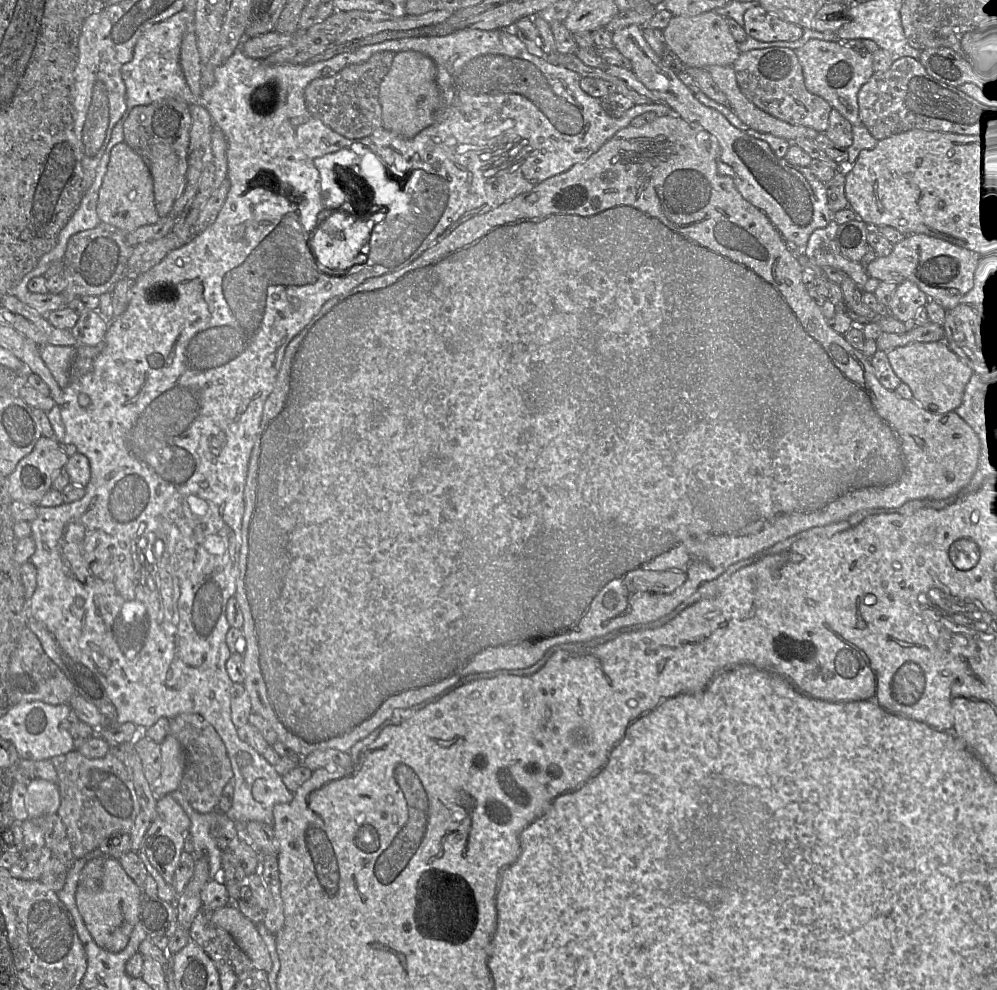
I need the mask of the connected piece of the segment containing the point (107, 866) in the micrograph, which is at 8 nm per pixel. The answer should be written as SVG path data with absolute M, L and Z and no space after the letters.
M107 858L104 864L104 873L99 891L90 891L83 886L76 890L76 905L84 923L98 946L110 952L118 952L127 945L134 925L138 922L140 890L134 881L127 875L119 861Z

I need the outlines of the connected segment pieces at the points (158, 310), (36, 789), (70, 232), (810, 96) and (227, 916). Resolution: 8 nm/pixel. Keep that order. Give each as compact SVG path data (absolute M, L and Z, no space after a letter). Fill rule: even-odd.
M182 10L154 24L140 36L134 47L132 59L121 68L121 75L126 86L127 110L166 98L179 99L190 106L203 106L209 112L213 126L223 132L227 141L229 191L212 225L189 243L170 251L159 263L136 278L130 291L127 309L108 326L104 348L95 359L92 370L70 381L69 385L63 389L65 400L63 406L56 404L46 412L55 439L62 444L75 445L77 452L88 458L91 477L85 487L83 498L57 507L38 506L37 517L31 522L31 536L36 544L31 562L37 569L37 588L30 600L30 617L40 622L52 634L66 655L82 663L99 677L116 708L117 724L132 722L139 729L146 729L162 717L170 719L181 714L199 714L214 727L227 749L235 784L233 804L225 815L235 823L238 831L242 833L243 830L243 837L245 837L248 822L258 821L273 826L274 806L289 803L294 796L294 793L287 789L275 768L253 747L238 737L237 728L231 718L233 681L226 670L226 662L231 655L226 644L226 634L231 627L226 617L226 605L229 598L235 597L236 581L239 575L244 488L248 466L264 404L274 388L287 345L308 325L329 299L351 291L370 278L408 266L425 250L466 220L493 210L516 196L530 191L547 178L563 173L573 165L585 161L617 131L630 125L631 120L636 116L647 111L652 111L657 116L673 112L667 104L657 101L651 104L634 104L619 118L609 116L603 110L599 98L592 97L581 89L582 77L578 73L550 64L545 59L530 54L525 44L513 32L513 26L512 29L464 29L444 36L388 40L365 45L355 51L344 52L314 64L269 65L264 60L248 57L239 46L224 63L214 69L214 83L208 88L203 88L201 85L200 94L195 95L187 85L181 65L183 39L190 21L194 21L193 14ZM409 50L427 55L435 62L436 83L440 91L440 107L435 114L434 122L413 138L403 138L382 127L365 138L348 139L308 111L304 98L306 87L313 80L323 78L323 70L326 67L330 67L337 74L346 66L363 63L378 52L399 53ZM367 184L370 184L374 190L374 196L368 199L373 214L358 216L346 211L345 209L349 210L353 206L352 196L349 195L348 189L355 191L354 198L357 201L358 195L364 201L364 186ZM79 394L86 394L90 397L88 406L80 406Z
M35 778L26 788L25 805L28 819L57 814L60 807L58 784Z
M123 119L120 120L114 127L110 141L106 148L104 155L102 156L99 165L96 169L96 177L91 187L84 192L81 203L74 213L73 217L62 229L57 240L55 247L47 253L46 258L42 257L36 266L36 268L28 273L22 281L10 291L11 296L16 297L18 300L24 298L28 293L28 283L31 279L41 277L45 274L49 266L56 261L62 261L66 246L69 239L82 231L95 228L98 224L102 223L97 214L97 202L99 197L99 189L101 187L103 177L107 171L109 162L109 156L111 149L124 141L123 133Z
M788 47L750 50L741 53L732 65L742 93L757 107L793 125L810 127L818 132L828 129L833 107L807 89L796 50Z
M225 906L215 909L211 921L232 936L237 946L257 968L267 973L271 970L272 961L256 925L247 919L238 908Z

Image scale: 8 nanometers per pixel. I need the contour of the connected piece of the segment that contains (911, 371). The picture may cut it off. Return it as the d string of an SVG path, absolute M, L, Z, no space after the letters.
M946 340L908 343L889 350L887 356L897 376L910 387L914 400L934 412L957 410L963 402L966 385L975 372L966 358L961 357Z

